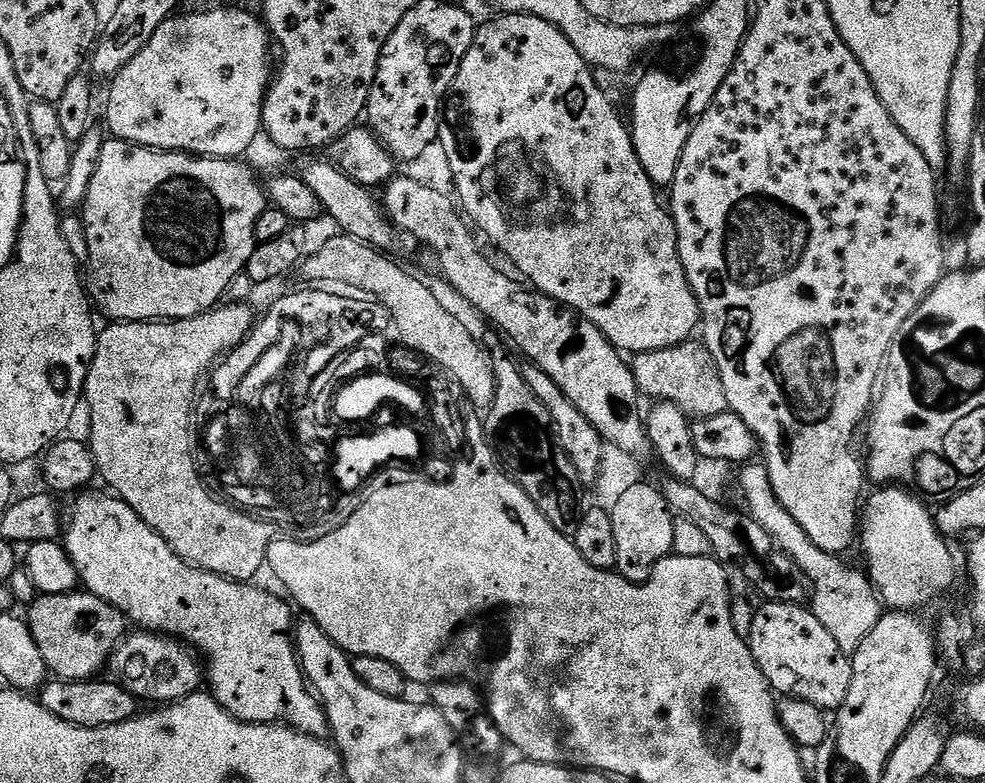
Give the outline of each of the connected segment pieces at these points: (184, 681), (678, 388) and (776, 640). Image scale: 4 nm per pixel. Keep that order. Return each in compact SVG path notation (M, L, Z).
M143 630L125 635L112 653L110 668L116 671L115 679L123 684L137 701L153 700L153 705L177 704L201 691L206 684L206 668L201 657L189 645Z
M689 338L678 346L635 353L630 367L641 397L648 399L649 396L652 402L678 406L689 418L713 416L729 411L718 366L708 347L699 339Z
M764 602L761 605L756 608L754 626L746 639L773 693L805 700L825 710L840 708L850 690L852 662L838 642L834 642L834 634L800 604Z

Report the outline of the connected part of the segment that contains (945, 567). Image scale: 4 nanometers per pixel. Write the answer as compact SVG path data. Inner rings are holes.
M884 486L872 497L867 497L862 508L862 531L858 540L864 543L864 560L868 563L866 575L876 587L881 601L889 609L912 612L924 608L931 600L936 600L952 584L956 572L952 569L952 552L948 549L949 541L936 525L936 517L924 504L919 495L899 486Z

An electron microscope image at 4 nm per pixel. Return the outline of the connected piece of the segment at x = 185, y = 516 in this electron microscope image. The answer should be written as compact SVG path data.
M228 304L217 306L200 316L191 316L185 320L170 320L167 322L112 322L107 326L108 329L99 333L96 341L96 357L92 359L92 365L86 378L84 387L84 396L86 397L86 408L88 404L88 416L92 419L92 440L90 447L92 457L96 463L96 471L99 479L105 480L109 484L111 491L125 500L132 509L166 542L172 549L178 553L187 564L192 564L196 568L201 568L207 572L213 572L219 576L224 576L228 580L239 580L241 582L251 581L251 576L256 576L260 572L260 567L265 567L268 559L268 548L272 545L270 530L263 524L254 524L251 520L244 520L244 516L236 516L236 512L228 512L228 508L220 508L220 504L212 504L208 496L204 496L204 488L196 484L196 473L192 472L192 460L188 457L188 395L197 394L192 389L192 380L200 376L200 368L212 360L212 356L223 356L237 348L241 342L246 339L252 332L254 315L244 304Z

